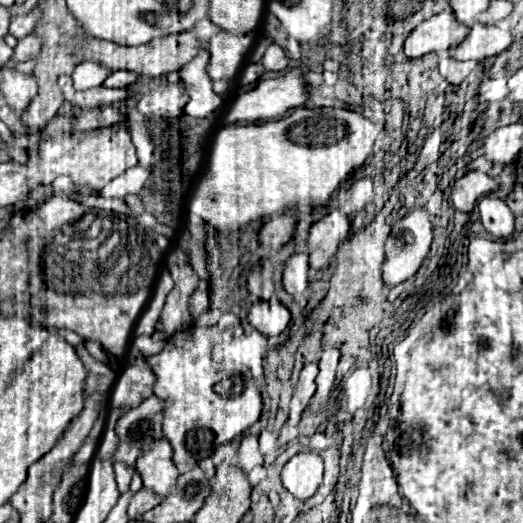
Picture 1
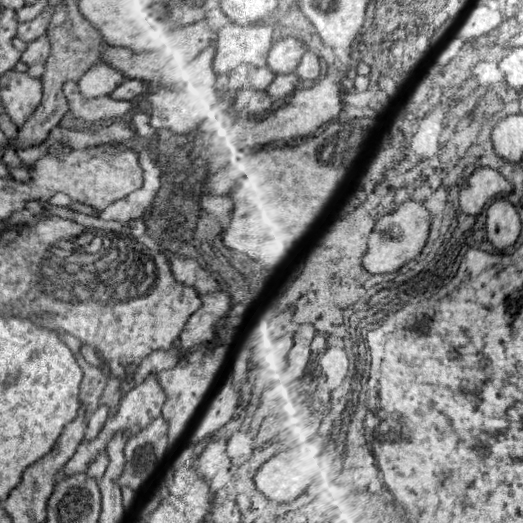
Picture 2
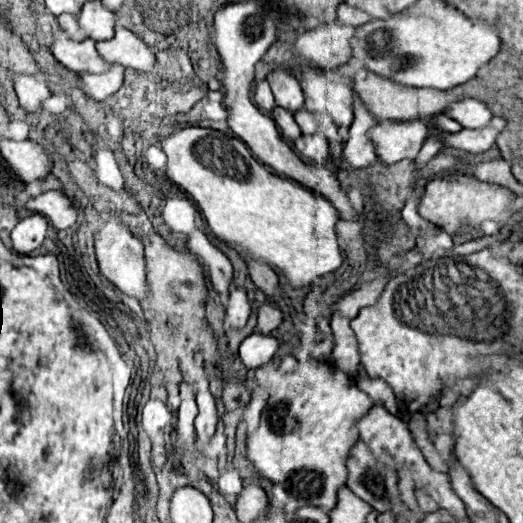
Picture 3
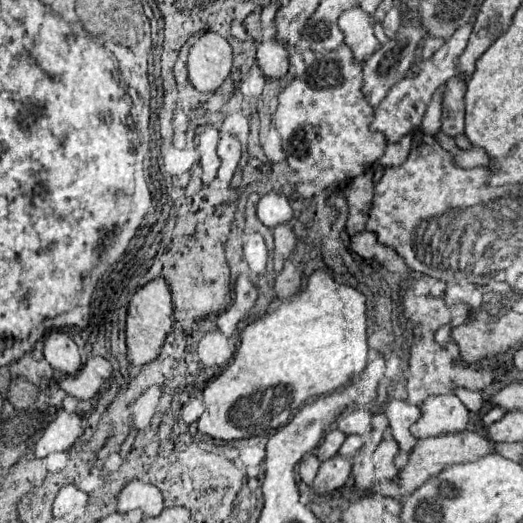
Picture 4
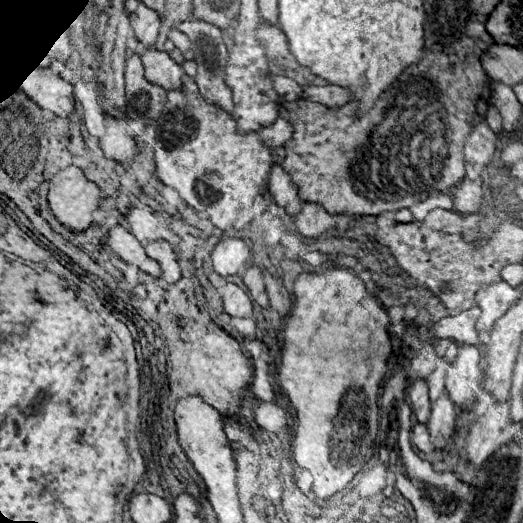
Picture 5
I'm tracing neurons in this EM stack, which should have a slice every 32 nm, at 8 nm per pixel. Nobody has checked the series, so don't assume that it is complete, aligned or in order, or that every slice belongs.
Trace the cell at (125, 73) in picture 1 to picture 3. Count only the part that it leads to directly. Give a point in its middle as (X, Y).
(442, 120)

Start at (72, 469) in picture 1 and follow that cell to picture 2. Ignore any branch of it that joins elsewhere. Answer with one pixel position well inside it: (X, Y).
(77, 504)

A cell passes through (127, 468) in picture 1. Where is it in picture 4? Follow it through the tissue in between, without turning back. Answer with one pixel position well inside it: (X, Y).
(392, 20)

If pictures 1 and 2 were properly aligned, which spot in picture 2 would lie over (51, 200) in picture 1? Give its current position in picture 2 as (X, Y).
(48, 218)

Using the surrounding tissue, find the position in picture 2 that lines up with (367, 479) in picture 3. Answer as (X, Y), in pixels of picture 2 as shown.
(148, 458)

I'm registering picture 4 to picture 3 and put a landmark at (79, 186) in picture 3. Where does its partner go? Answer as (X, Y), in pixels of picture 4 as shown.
(116, 398)

